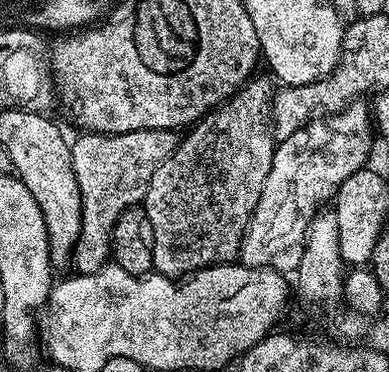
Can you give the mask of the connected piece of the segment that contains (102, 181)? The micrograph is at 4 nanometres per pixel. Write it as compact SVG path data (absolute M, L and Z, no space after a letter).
M145 129L145 131L127 131L121 135L103 133L84 133L81 139L71 144L74 177L78 177L78 193L82 197L82 229L72 251L71 266L81 275L89 275L102 269L110 259L110 236L114 221L126 209L143 204L148 186L152 184L158 165L169 159L178 142L175 130Z

